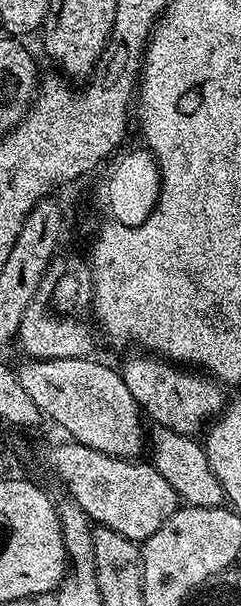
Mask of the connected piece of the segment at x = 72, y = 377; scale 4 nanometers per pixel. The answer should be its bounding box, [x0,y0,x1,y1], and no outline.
[16,356,147,460]

